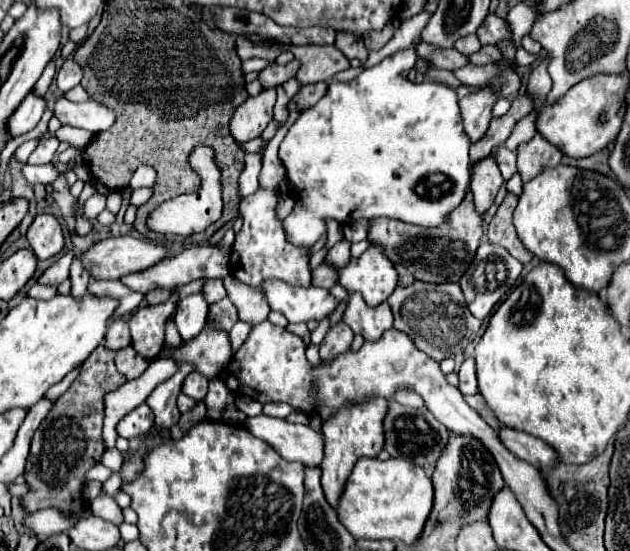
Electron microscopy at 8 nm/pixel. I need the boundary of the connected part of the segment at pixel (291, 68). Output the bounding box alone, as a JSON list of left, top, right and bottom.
[259,60,299,88]

